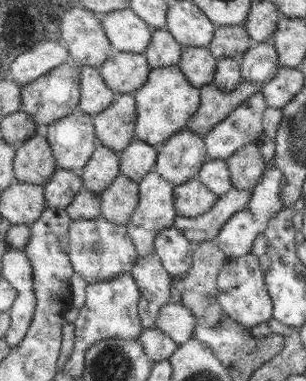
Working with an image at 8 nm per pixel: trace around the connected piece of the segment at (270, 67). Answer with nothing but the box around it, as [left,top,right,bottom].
[241,41,279,84]

